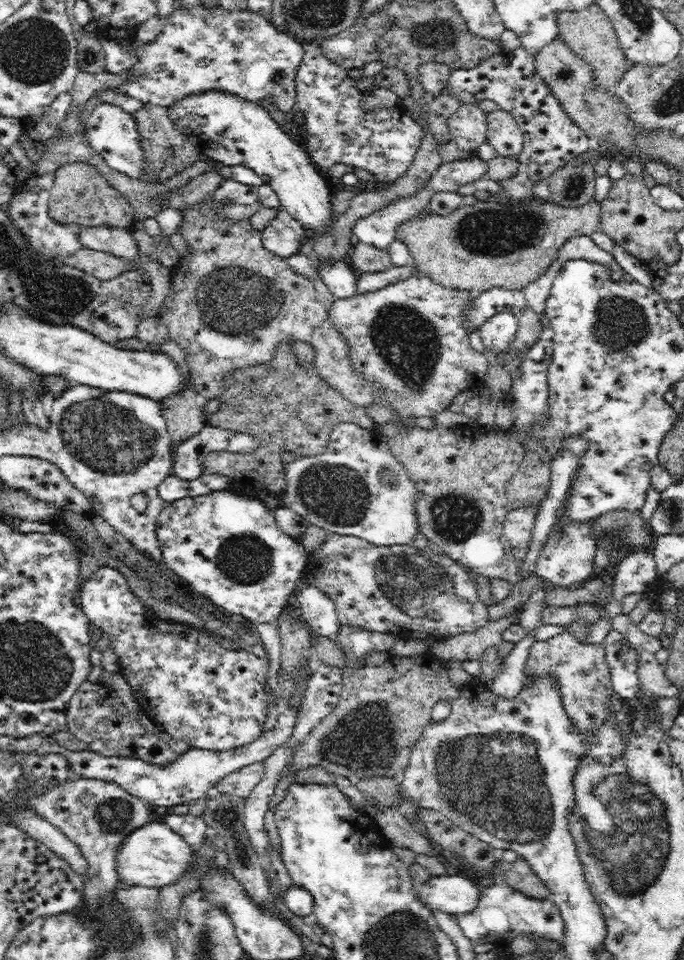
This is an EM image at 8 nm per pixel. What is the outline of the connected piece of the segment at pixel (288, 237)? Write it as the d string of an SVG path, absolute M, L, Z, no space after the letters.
M279 208L274 219L261 232L261 240L266 250L290 258L299 252L308 234L297 220L287 211Z

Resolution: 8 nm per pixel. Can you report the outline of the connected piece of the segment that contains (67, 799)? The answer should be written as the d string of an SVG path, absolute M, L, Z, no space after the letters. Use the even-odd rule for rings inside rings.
M84 777L66 779L35 797L28 797L27 806L58 827L81 849L86 859L86 880L82 906L76 913L80 919L93 922L90 920L99 916L102 900L118 883L116 858L122 842L136 828L148 822L148 808L141 798L132 796L115 782Z

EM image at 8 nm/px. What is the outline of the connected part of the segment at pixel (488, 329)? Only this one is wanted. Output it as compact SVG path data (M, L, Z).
M516 312L495 314L486 320L478 331L486 349L497 355L504 353L517 331Z

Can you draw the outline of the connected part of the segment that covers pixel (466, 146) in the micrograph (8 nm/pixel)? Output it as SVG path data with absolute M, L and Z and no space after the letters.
M478 103L462 104L448 118L451 140L469 157L476 156L479 146L487 142L487 114Z

